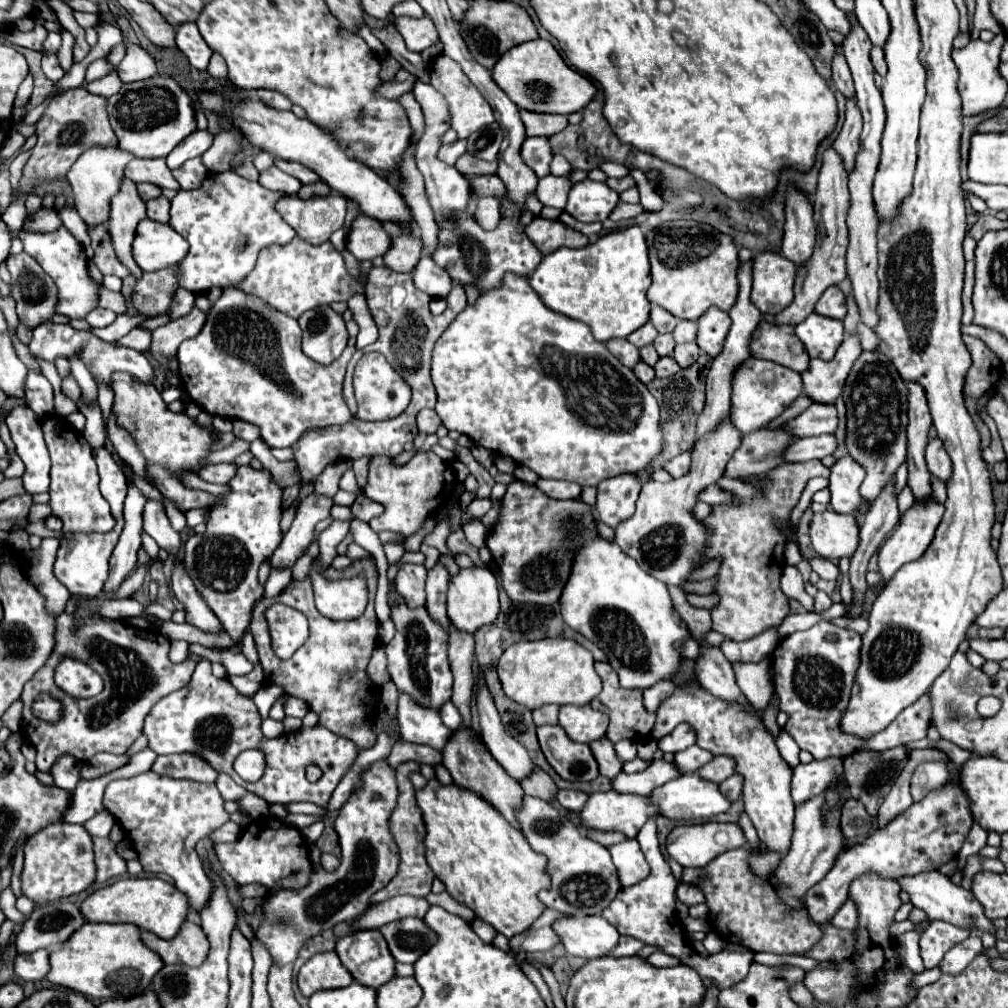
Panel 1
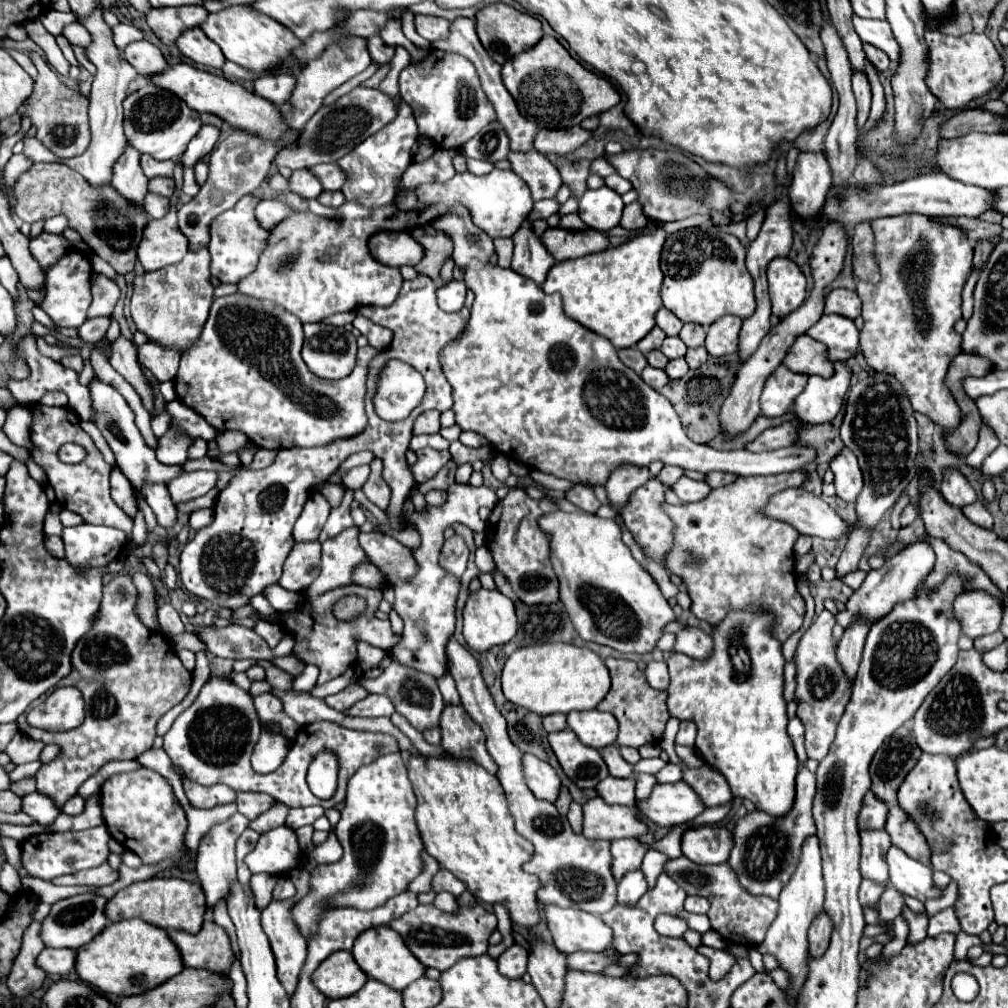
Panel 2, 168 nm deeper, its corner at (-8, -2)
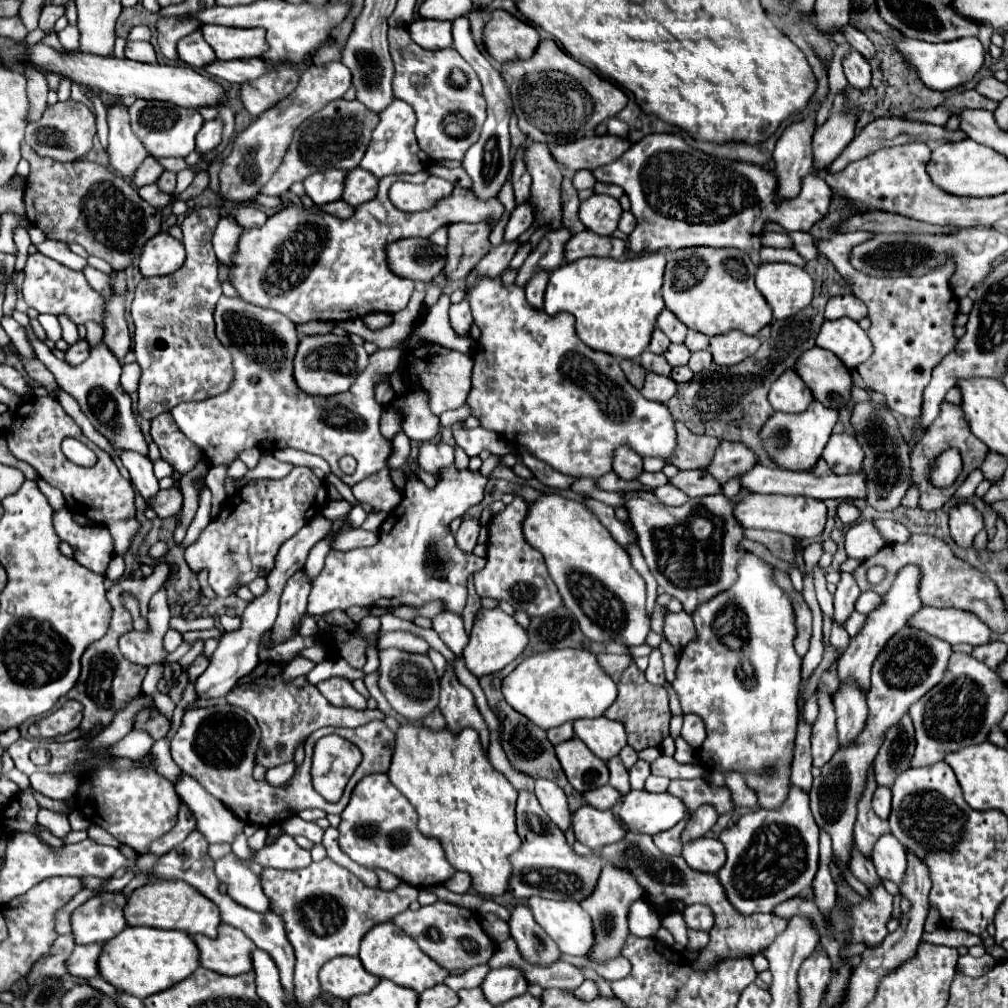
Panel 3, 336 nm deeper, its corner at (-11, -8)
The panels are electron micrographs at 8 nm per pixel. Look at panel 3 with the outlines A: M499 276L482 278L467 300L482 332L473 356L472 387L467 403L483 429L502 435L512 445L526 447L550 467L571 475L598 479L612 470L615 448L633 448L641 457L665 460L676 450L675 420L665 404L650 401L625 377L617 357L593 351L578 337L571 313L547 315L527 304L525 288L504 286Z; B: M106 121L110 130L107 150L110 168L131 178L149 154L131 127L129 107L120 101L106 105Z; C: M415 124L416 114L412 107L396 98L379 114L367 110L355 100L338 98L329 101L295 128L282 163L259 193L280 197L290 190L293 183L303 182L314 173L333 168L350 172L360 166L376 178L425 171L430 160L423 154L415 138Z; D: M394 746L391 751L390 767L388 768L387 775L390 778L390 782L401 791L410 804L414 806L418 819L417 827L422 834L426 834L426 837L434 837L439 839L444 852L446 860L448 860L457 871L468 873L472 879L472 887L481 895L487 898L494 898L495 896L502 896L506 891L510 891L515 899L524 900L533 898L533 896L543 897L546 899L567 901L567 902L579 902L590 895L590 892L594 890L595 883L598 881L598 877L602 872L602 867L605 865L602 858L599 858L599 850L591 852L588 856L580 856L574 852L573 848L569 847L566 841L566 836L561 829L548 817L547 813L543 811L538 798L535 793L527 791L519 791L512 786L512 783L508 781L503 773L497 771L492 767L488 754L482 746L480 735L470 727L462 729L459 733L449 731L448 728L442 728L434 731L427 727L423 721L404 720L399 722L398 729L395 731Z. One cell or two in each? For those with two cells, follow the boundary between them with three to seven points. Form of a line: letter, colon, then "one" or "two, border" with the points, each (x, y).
A: one
B: one
C: two, border (379, 114), (378, 120), (371, 130), (369, 143), (360, 159), (359, 165)
D: two, border (518, 792), (514, 807), (514, 829), (520, 844), (507, 860), (510, 863), (507, 890)

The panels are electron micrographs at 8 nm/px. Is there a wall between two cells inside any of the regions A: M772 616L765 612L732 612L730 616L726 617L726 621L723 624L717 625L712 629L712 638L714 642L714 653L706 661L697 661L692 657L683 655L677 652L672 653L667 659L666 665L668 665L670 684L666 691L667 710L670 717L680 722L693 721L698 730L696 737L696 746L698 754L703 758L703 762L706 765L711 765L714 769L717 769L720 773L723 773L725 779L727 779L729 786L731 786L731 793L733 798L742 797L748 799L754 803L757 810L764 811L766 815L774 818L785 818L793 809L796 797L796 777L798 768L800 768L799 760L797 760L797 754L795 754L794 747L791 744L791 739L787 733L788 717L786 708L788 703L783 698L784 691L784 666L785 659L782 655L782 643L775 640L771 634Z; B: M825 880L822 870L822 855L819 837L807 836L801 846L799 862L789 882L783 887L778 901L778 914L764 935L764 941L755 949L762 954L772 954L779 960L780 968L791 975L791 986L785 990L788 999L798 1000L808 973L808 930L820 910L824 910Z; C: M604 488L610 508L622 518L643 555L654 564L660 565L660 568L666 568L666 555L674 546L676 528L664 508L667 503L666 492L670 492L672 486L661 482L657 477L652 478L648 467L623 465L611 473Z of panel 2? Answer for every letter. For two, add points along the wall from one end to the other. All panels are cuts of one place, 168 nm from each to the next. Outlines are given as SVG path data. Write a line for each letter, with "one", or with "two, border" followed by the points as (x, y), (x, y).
A: one
B: one
C: two, border (651, 478), (633, 493), (629, 502), (619, 514)

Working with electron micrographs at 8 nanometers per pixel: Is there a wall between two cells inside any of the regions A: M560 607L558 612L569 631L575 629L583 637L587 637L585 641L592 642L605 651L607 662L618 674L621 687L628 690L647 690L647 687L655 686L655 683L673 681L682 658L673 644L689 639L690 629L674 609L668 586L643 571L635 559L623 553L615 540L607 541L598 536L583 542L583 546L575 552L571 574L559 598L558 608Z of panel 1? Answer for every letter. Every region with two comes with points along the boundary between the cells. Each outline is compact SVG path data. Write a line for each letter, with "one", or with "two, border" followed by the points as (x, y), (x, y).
A: one

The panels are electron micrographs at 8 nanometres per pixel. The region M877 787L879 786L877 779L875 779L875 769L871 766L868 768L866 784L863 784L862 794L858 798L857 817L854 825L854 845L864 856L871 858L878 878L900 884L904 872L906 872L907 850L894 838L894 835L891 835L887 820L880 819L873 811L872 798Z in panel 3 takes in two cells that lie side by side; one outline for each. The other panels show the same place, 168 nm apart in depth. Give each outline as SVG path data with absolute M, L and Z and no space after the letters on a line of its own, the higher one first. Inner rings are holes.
M868 768L866 784L863 784L857 803L857 817L854 825L854 845L864 856L871 858L875 840L884 834L891 834L887 820L880 819L873 811L872 798L878 786L875 769Z
M884 834L875 840L871 861L878 878L900 884L906 872L907 850L894 835Z

